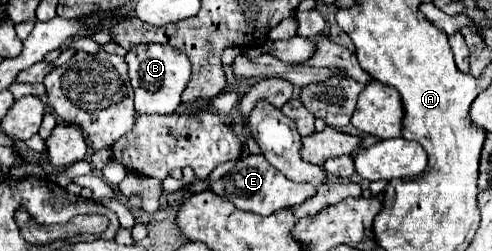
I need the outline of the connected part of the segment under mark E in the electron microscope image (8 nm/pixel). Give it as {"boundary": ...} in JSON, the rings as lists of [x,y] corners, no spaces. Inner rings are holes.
{"boundary":[[[247,155],[227,175],[223,175],[217,183],[213,183],[211,191],[233,201],[237,209],[251,211],[255,215],[271,215],[277,209],[295,207],[295,205],[307,201],[315,193],[315,187],[307,185],[307,183],[289,181],[263,155]]]}

